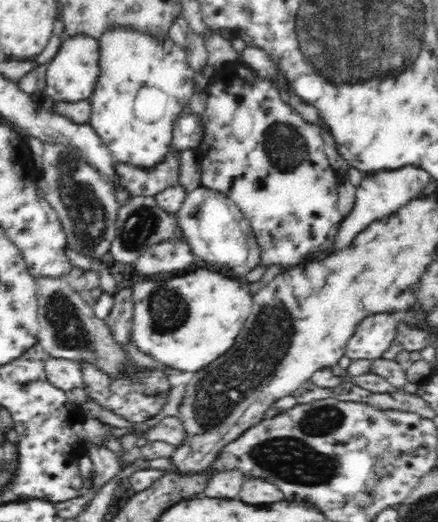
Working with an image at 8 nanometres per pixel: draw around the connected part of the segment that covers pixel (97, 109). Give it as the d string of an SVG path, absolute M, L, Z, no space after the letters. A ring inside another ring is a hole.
M112 21L106 25L102 34L95 39L98 43L98 74L94 82L94 88L91 89L87 102L90 103L90 114L88 123L96 131L96 134L104 141L104 144L115 154L120 163L134 164L135 166L156 166L171 147L171 134L174 123L178 115L186 105L191 105L195 95L195 89L198 89L197 83L194 82L196 70L190 66L188 54L181 44L176 43L167 32L154 33L153 30L141 29L138 25L122 24Z

